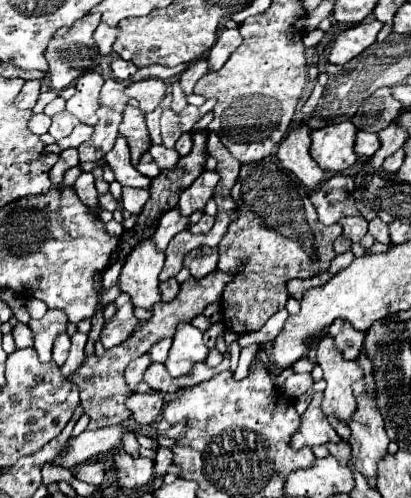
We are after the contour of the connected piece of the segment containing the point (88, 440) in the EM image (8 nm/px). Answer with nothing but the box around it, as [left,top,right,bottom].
[53,425,131,467]

